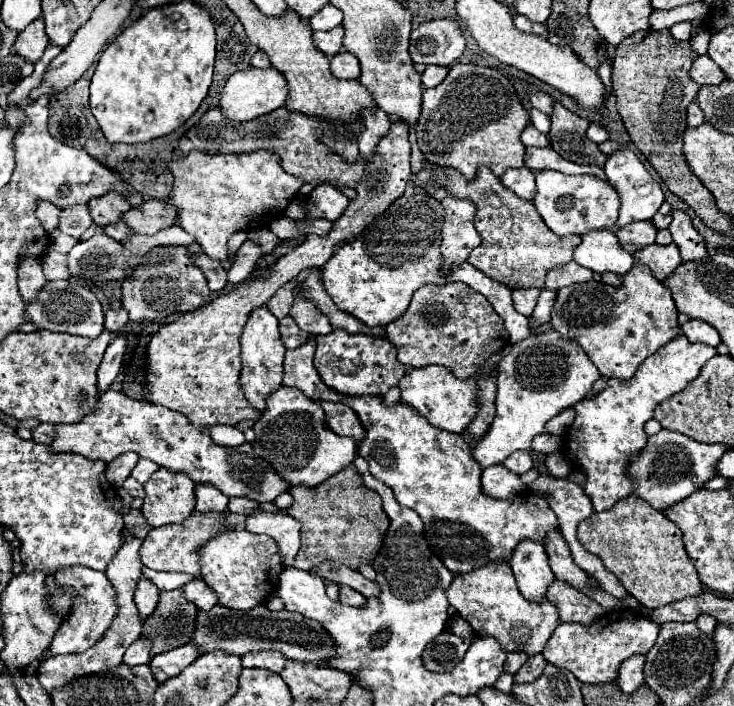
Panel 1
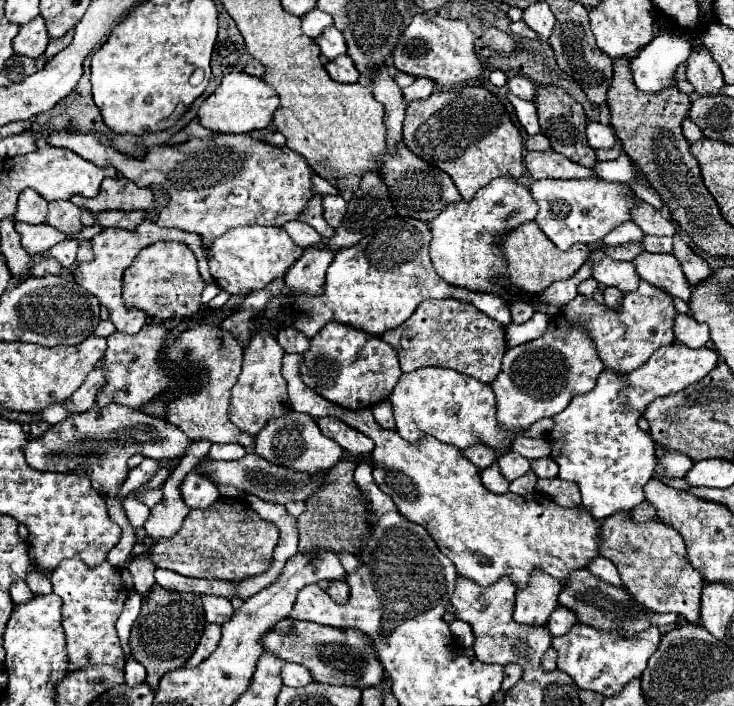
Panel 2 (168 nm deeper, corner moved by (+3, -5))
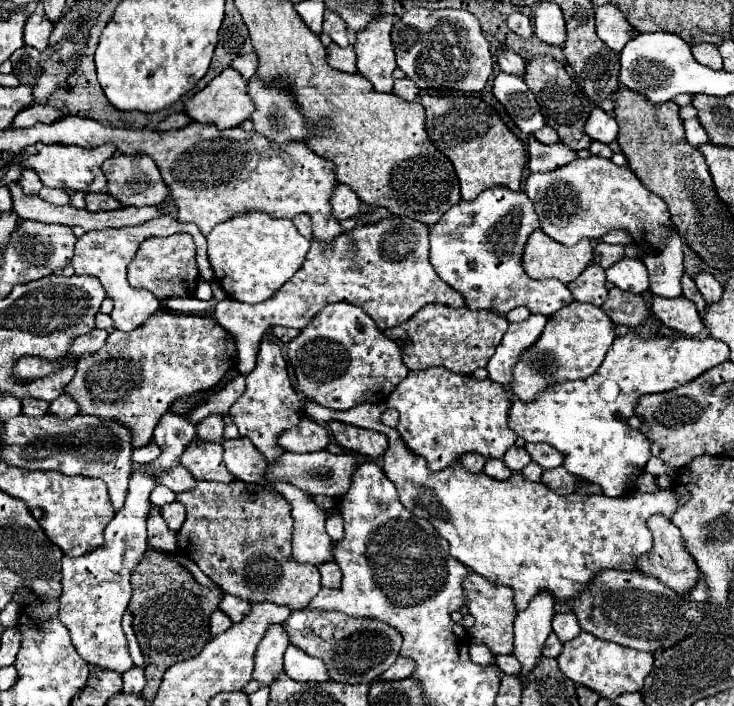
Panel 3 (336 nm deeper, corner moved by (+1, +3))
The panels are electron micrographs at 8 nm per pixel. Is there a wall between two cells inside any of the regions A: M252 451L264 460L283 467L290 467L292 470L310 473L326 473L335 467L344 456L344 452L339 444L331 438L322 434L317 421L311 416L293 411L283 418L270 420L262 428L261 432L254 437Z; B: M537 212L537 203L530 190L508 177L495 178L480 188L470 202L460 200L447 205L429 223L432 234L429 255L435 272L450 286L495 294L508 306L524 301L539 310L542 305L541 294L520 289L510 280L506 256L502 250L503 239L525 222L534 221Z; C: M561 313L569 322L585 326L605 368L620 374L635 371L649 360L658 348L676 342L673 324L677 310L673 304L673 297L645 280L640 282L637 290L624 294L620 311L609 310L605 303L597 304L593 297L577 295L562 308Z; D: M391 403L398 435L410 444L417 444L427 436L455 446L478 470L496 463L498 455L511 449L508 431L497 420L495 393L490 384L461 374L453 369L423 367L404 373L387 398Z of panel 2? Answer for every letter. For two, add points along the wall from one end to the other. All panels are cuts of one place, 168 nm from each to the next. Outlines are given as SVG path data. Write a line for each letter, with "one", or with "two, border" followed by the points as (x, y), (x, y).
A: one
B: one
C: one
D: two, border (462, 451), (471, 444), (484, 442), (497, 455)

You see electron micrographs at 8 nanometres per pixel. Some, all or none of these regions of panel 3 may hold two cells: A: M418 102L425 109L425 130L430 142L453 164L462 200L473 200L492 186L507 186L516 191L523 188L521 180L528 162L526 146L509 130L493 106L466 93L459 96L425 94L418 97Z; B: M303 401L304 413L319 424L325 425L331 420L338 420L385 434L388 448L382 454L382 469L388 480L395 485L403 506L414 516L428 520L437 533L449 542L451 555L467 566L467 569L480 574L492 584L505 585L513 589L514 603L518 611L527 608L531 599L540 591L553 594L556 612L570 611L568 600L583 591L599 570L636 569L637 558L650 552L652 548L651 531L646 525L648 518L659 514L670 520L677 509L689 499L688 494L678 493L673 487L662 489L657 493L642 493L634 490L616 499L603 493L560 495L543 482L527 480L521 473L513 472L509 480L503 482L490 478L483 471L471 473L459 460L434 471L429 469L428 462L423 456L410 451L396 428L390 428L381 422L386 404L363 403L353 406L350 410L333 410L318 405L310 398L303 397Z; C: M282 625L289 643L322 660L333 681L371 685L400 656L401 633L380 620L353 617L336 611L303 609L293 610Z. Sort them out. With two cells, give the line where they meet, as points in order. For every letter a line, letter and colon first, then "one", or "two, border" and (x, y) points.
A: one
B: one
C: one

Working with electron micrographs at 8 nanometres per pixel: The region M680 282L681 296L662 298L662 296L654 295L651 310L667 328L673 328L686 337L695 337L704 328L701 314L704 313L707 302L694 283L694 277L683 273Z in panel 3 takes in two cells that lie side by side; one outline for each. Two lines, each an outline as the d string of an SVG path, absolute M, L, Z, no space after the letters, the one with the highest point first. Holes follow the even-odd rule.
M683 273L680 282L684 298L693 302L700 314L704 313L707 302L705 302L701 291L698 290L697 285L694 283L694 277Z
M654 295L651 310L664 326L673 328L686 337L695 337L704 328L702 315L697 311L697 307L683 295L678 298Z

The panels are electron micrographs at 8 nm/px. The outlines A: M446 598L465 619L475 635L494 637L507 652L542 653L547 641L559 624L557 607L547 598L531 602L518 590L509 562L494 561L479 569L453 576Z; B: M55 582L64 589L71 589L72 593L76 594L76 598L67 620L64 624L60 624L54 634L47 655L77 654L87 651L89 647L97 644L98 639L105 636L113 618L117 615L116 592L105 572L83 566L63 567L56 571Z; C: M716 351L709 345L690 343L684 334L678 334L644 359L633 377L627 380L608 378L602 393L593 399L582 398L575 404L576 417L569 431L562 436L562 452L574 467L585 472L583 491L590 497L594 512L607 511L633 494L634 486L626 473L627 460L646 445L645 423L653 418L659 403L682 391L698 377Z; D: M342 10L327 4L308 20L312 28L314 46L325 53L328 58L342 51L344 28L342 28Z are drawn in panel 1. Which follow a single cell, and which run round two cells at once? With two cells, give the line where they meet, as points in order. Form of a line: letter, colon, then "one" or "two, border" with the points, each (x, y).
A: one
B: one
C: one
D: two, border (340, 26), (338, 25), (330, 30), (313, 32)

